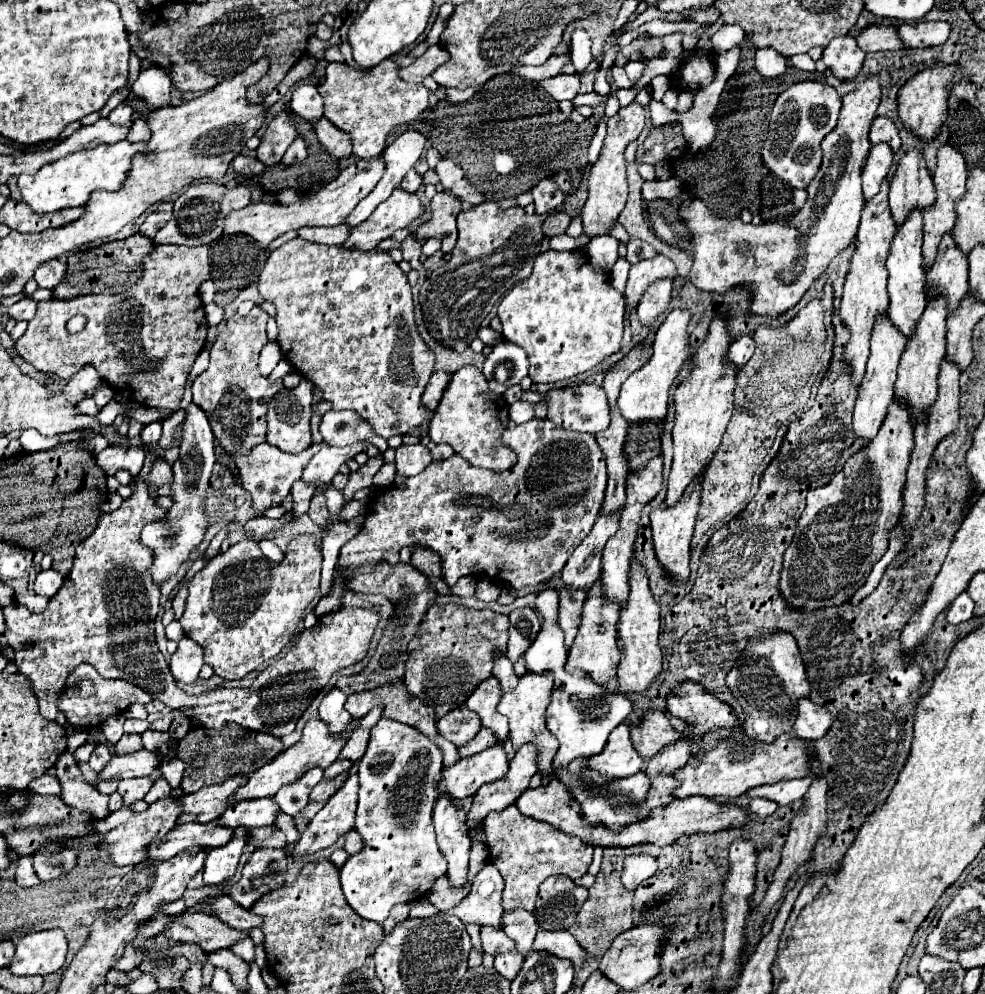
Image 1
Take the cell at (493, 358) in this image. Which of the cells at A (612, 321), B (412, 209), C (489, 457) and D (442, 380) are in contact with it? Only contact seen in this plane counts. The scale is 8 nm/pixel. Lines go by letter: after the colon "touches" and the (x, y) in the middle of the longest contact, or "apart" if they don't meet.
A: touches (523, 349)
B: apart
C: touches (488, 384)
D: apart

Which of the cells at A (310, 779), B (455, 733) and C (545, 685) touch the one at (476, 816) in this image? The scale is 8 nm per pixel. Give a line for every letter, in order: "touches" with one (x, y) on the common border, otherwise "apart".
A: apart
B: apart
C: touches (536, 752)

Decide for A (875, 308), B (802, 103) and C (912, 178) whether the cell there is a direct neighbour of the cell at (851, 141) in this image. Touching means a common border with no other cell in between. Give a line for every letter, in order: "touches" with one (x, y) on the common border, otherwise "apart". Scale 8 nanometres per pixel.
A: touches (859, 222)
B: touches (822, 142)
C: apart

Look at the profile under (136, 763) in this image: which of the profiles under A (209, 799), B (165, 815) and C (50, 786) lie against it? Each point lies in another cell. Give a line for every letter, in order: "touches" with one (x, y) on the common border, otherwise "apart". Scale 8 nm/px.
A: apart
B: apart
C: apart

